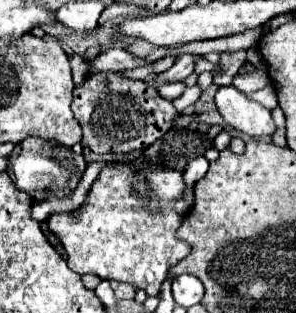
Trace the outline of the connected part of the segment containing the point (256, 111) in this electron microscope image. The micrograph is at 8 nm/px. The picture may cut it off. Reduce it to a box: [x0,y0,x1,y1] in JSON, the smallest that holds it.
[215,85,277,137]

